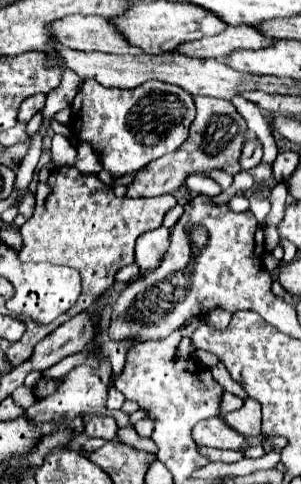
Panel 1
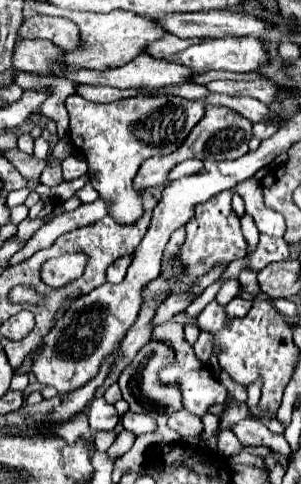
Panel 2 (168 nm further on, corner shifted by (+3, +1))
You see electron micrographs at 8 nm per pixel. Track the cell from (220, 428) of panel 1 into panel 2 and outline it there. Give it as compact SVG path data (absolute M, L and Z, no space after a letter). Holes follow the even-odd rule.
M179 410L177 414L170 416L167 425L184 437L199 437L203 432L201 418L195 414L189 414L187 410Z

